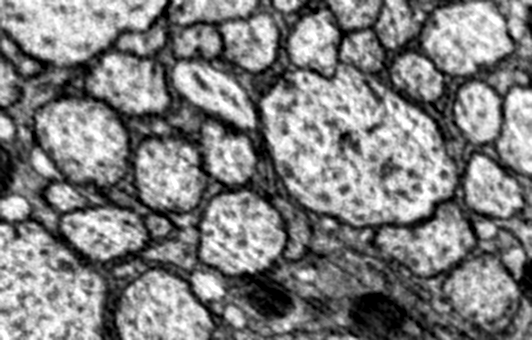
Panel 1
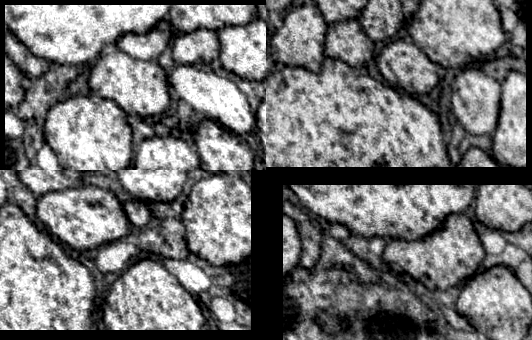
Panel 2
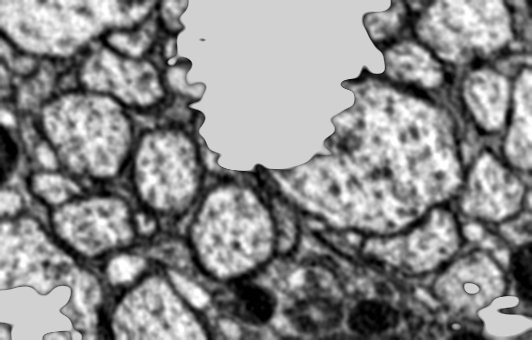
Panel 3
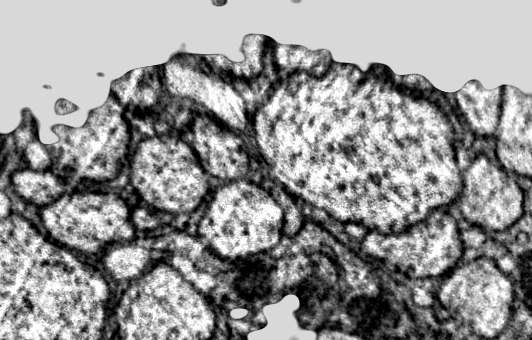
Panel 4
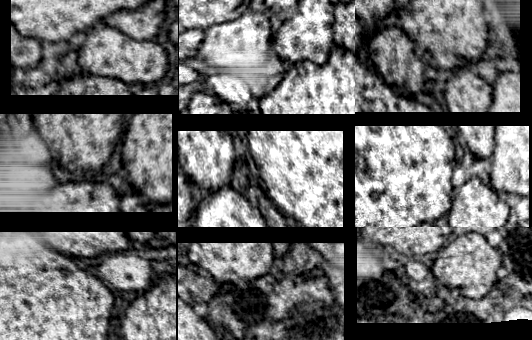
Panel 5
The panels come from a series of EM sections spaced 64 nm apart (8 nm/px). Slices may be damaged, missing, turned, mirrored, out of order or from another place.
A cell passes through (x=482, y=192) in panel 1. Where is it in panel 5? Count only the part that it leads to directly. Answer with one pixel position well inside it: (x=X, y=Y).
(x=477, y=213)

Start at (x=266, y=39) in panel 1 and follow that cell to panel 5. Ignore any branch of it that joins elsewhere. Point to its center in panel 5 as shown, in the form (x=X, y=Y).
(x=239, y=46)

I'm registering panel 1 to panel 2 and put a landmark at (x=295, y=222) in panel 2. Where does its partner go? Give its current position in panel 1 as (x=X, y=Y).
(x=280, y=211)

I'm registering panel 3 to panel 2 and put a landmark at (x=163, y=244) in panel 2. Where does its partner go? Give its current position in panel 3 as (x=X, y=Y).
(x=171, y=259)

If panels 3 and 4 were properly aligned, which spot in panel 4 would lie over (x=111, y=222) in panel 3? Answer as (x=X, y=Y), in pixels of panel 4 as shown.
(x=112, y=220)

